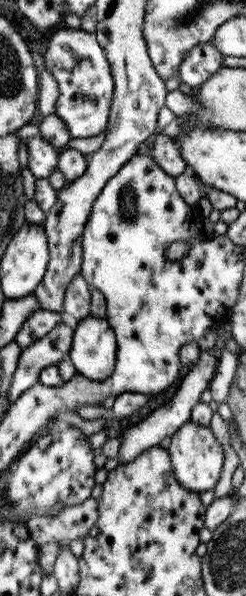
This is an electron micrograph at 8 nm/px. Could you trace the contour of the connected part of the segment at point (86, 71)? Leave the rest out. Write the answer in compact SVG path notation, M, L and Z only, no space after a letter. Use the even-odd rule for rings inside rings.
M64 25L55 28L47 38L43 66L56 80L58 95L54 114L63 120L70 136L89 138L105 131L114 82L96 34Z

